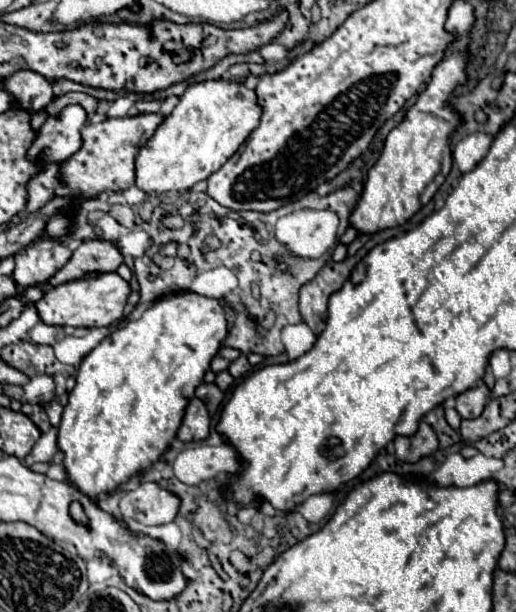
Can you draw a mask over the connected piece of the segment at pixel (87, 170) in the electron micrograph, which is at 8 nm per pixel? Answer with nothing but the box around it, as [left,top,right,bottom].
[60,113,164,197]

